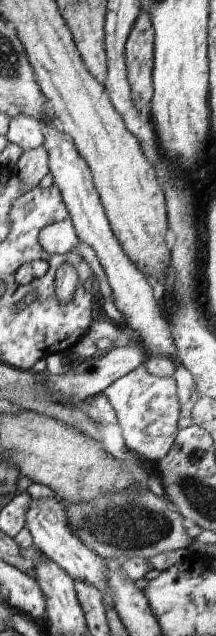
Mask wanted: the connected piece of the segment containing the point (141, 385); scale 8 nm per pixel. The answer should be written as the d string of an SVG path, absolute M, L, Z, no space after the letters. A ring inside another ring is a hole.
M141 363L111 383L102 394L113 407L127 448L137 453L139 459L156 465L169 453L180 431L178 421L181 409L177 399L177 383L172 376L153 376Z

